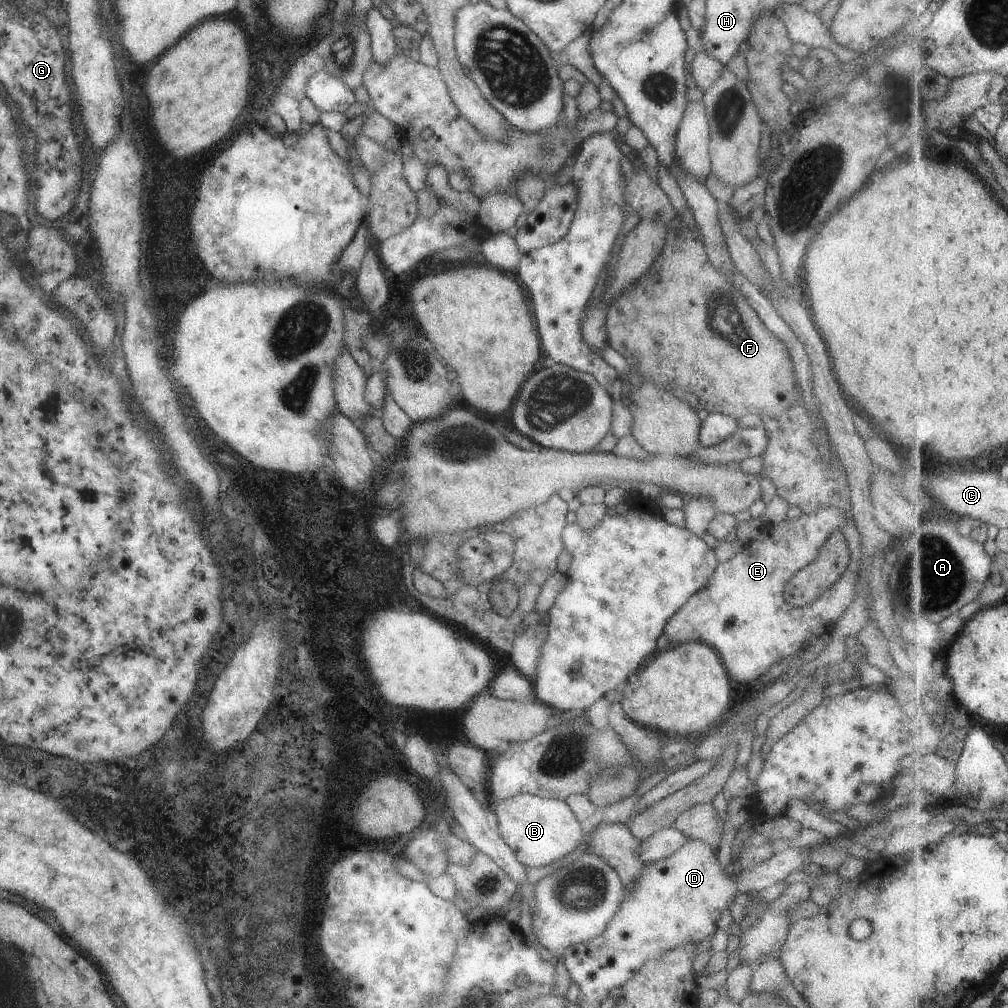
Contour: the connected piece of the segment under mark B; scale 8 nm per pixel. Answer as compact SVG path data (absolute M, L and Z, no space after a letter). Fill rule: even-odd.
M516 794L512 797L495 802L493 810L497 817L496 833L499 838L513 852L515 860L525 868L537 868L546 864L551 864L558 860L562 861L565 854L572 851L582 841L583 835L579 827L579 821L569 809L565 801L559 799L550 799L530 794Z

